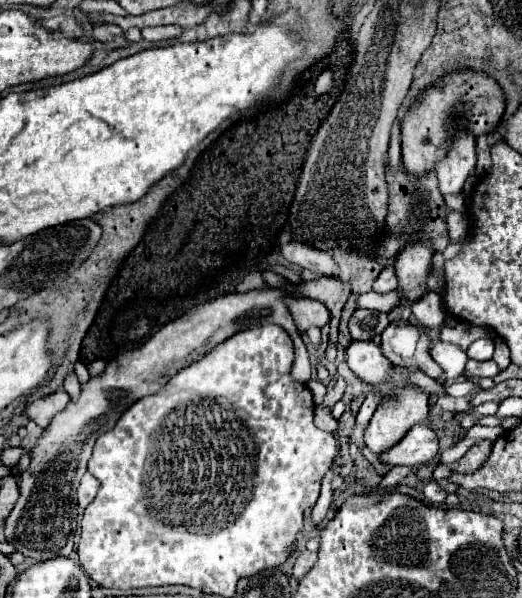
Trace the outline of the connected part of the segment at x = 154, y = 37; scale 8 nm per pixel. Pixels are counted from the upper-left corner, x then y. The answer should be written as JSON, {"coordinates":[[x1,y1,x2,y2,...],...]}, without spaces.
{"coordinates":[[170,26,162,28,144,28,144,40,150,40,150,42,160,42,160,40,172,40,170,38]]}

